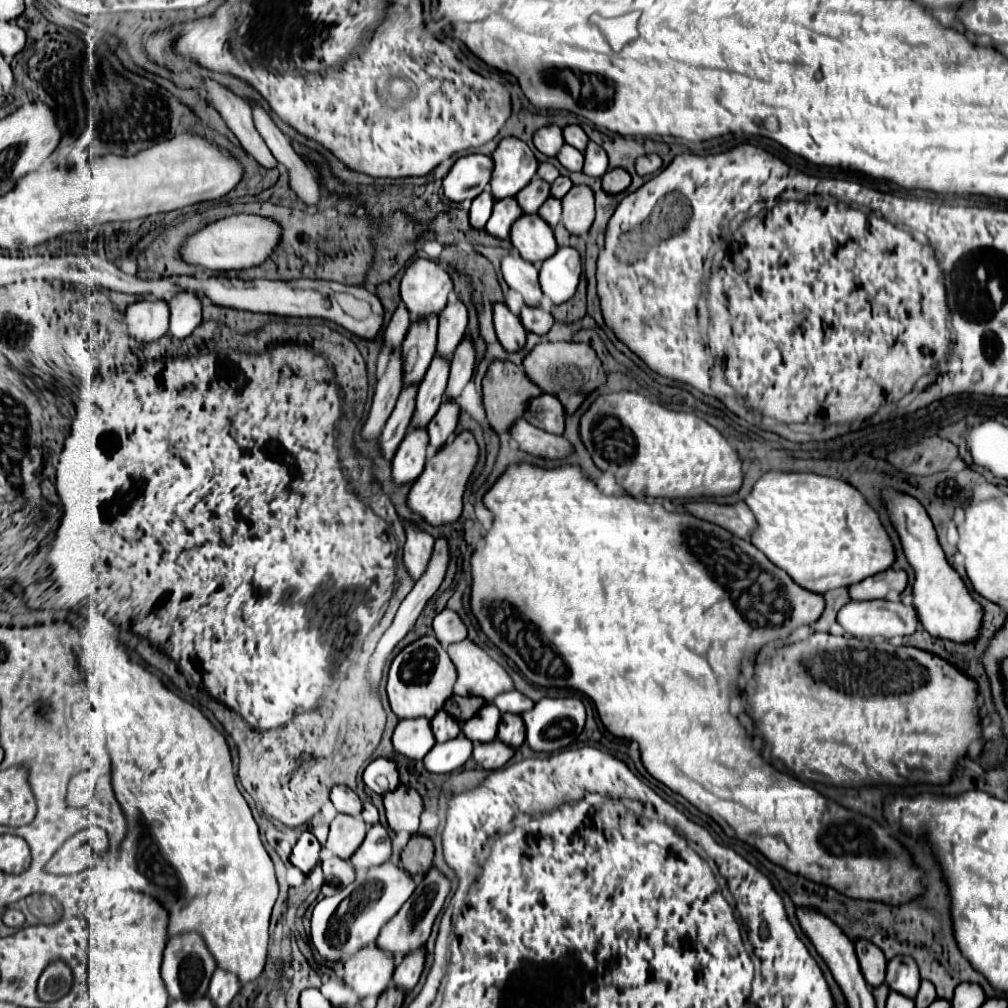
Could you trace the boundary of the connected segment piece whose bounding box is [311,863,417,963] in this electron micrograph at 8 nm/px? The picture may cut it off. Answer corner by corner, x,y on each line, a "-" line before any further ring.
383,863
379,867
371,867
363,873
357,873
355,881
349,883
343,891
323,897
311,917
311,943
317,953
327,963
337,963
363,947
371,947
379,937
381,929
389,919
399,911
399,907
411,897
415,889
415,879
409,877
403,867
393,863

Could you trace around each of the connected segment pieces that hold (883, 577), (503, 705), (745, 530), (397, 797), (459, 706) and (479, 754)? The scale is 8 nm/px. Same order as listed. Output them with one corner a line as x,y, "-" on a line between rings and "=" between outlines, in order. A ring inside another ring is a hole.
887,569
873,577
867,577
849,587
849,597
853,601
865,599
887,599
899,595
907,585
907,573
899,569
=
507,691
503,695
497,695
493,699
493,705
501,711
501,713
515,713
515,715
521,715
525,711
529,711
533,707
533,701
529,697
525,697
523,693
519,691
=
685,501
685,509
691,515
717,523
719,527
743,539
749,539
751,531
755,529
755,517
745,501
739,501
733,505
713,503
713,501
=
399,785
393,793
383,797
389,827
395,833
405,831
407,835
415,835
419,827
419,815
423,811
423,801
413,789
405,789
=
453,695
443,711
447,711
455,721
463,723
467,719
471,719
471,715
475,715
475,711
479,711
479,707
483,707
483,699
471,699
471,697
459,697
459,695
=
499,739
473,745
473,759
477,767
483,767
487,771
501,769
511,757
513,757
513,749
507,747
505,743
499,743

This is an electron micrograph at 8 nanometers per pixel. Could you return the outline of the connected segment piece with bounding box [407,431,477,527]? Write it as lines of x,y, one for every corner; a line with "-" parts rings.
465,431
455,437
455,441
451,443
451,447
447,447
447,451
439,451
439,455
433,455
427,461
423,475
419,477
419,481
413,483
409,491
407,507
415,515
425,519
429,525
439,527
439,525
455,523
461,517
465,485
469,481
469,475
475,463
477,463
477,443
475,443
475,437

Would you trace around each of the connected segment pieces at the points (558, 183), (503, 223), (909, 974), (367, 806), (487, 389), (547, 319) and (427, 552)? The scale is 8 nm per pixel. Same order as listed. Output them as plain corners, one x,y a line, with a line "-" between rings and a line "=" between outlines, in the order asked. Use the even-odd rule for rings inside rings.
557,177
555,183
551,185
551,195
557,199
563,199
571,187
573,187
573,183
569,177
=
499,199
493,207
493,215
487,221
487,231
497,239
509,239
511,225
523,215
519,203
515,199
=
899,955
887,963
887,977
885,983
907,997
915,997
919,991
919,969
915,967
915,961
907,955
=
363,803
363,813
361,815
363,815
363,821
367,823
367,827
371,827
379,821
379,813
377,813
373,803
=
493,361
483,377
483,403
485,403
485,411
487,411
487,419
491,423
491,427
501,435
505,433
511,423
515,419
519,419
523,415
523,405
527,399
541,395
543,391
525,375
525,371
521,367
517,367
515,363
509,361
=
525,305
525,307
521,309
521,323
525,325
527,331
533,331
533,333
537,333
537,335
547,333
547,331
551,329
553,321
555,321
555,319
553,319
551,311
547,311
547,309
541,307
541,305
537,305
537,307
=
403,523
403,525
405,525
405,533
407,533
403,565
405,565
405,571
409,573
409,577
413,581
419,581
431,563
435,539
429,533
423,533
409,523

